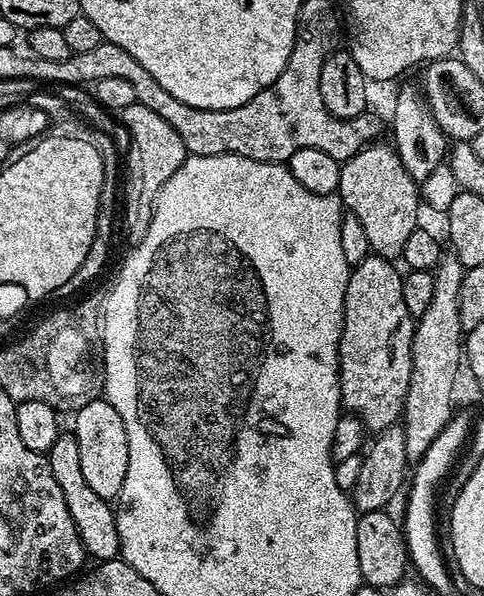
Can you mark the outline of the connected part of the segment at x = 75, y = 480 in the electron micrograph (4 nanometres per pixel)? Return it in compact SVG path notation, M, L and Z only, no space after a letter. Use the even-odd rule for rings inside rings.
M62 431L55 438L55 446L47 453L51 474L55 474L55 482L59 482L59 490L63 490L63 502L67 502L67 510L71 510L71 518L75 522L75 530L79 530L79 538L83 542L86 553L94 556L94 561L115 560L121 554L121 539L117 529L117 513L114 505L108 500L99 498L91 486L83 479L83 469L79 463L79 442L75 442L72 431Z

